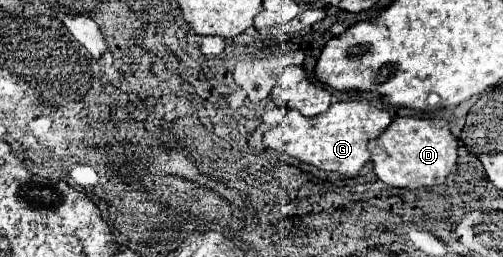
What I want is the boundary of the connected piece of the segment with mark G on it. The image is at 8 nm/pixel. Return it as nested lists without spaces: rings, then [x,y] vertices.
[[[341,101],[317,117],[303,117],[299,111],[289,109],[277,127],[265,131],[263,143],[321,171],[335,171],[345,177],[355,177],[371,159],[367,143],[379,137],[389,123],[389,113],[373,107],[369,101]]]

